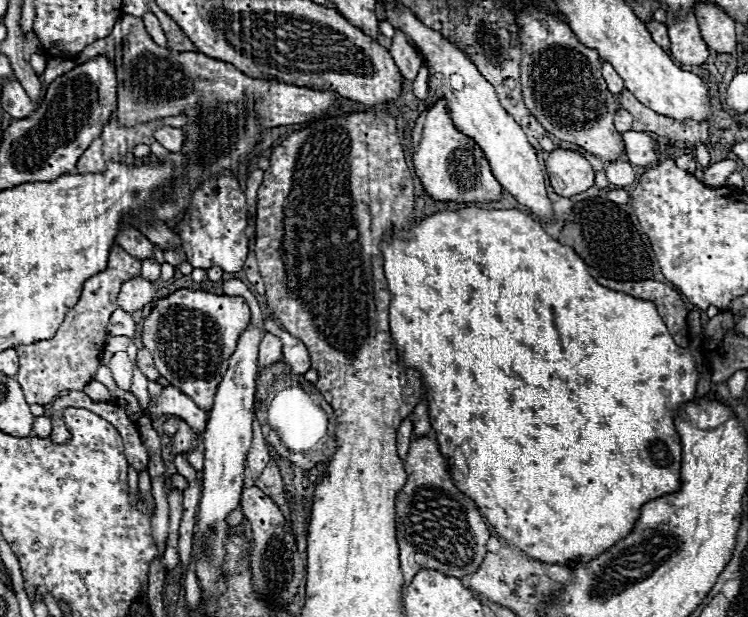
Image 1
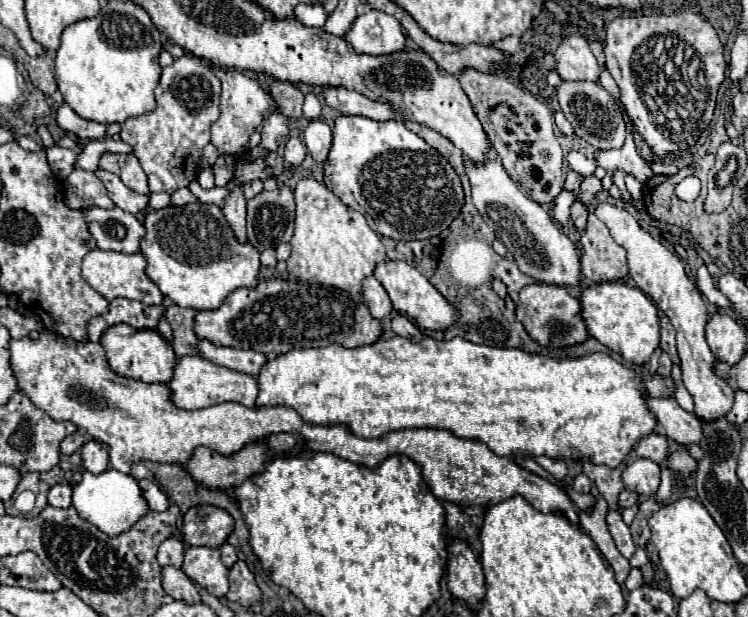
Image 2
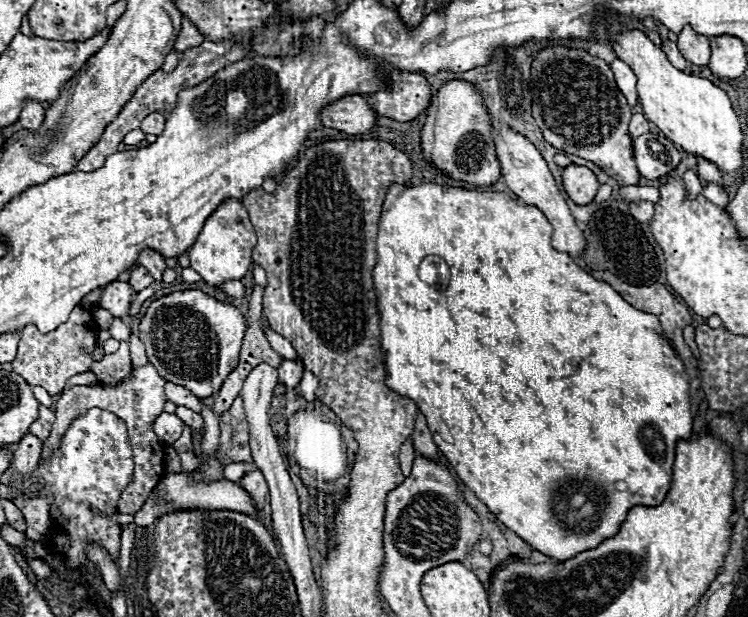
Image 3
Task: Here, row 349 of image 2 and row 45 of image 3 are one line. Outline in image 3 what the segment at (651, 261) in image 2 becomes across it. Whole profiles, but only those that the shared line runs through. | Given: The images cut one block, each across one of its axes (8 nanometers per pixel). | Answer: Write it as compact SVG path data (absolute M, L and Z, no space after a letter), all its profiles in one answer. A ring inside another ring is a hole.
M686 26L680 34L678 34L678 48L682 52L682 56L696 64L696 66L706 66L710 62L710 42L706 36L696 34L690 26Z

